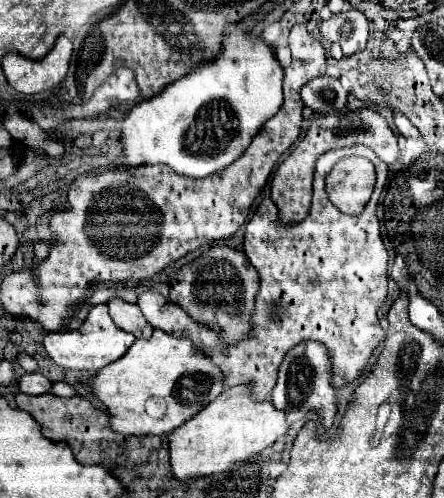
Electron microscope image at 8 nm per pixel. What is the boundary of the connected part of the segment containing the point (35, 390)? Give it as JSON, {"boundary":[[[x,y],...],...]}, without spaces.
{"boundary":[[[24,374],[16,380],[18,384],[18,390],[24,392],[24,394],[30,394],[30,396],[38,396],[38,394],[46,394],[48,388],[52,386],[52,382],[42,376],[42,374]]]}

